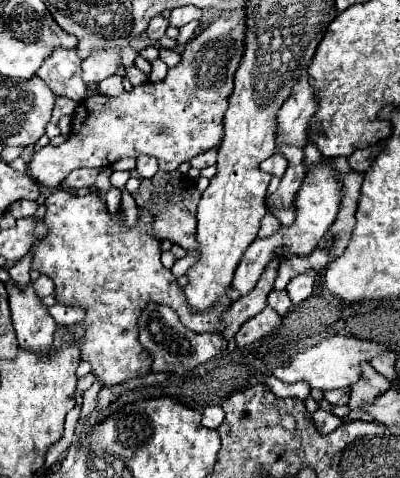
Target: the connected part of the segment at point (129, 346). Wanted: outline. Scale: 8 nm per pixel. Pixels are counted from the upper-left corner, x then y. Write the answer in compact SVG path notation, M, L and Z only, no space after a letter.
M59 189L51 193L45 201L47 213L43 217L47 233L43 239L37 239L31 247L31 269L37 269L41 275L47 275L55 283L55 299L59 305L71 305L85 309L85 317L81 321L83 325L83 339L79 339L79 351L81 361L91 363L91 373L97 377L97 381L103 387L121 385L135 377L145 377L151 373L153 357L151 353L141 347L139 343L139 317L141 311L147 307L147 301L167 305L177 311L181 323L195 331L195 333L221 333L223 321L221 317L231 307L229 297L219 297L209 309L205 311L193 311L187 305L187 299L183 295L183 287L179 287L175 275L161 265L161 241L153 235L153 215L149 211L139 211L139 221L135 227L125 225L125 215L119 209L115 215L109 213L107 203L97 193L87 193L83 197L73 197L71 193Z

